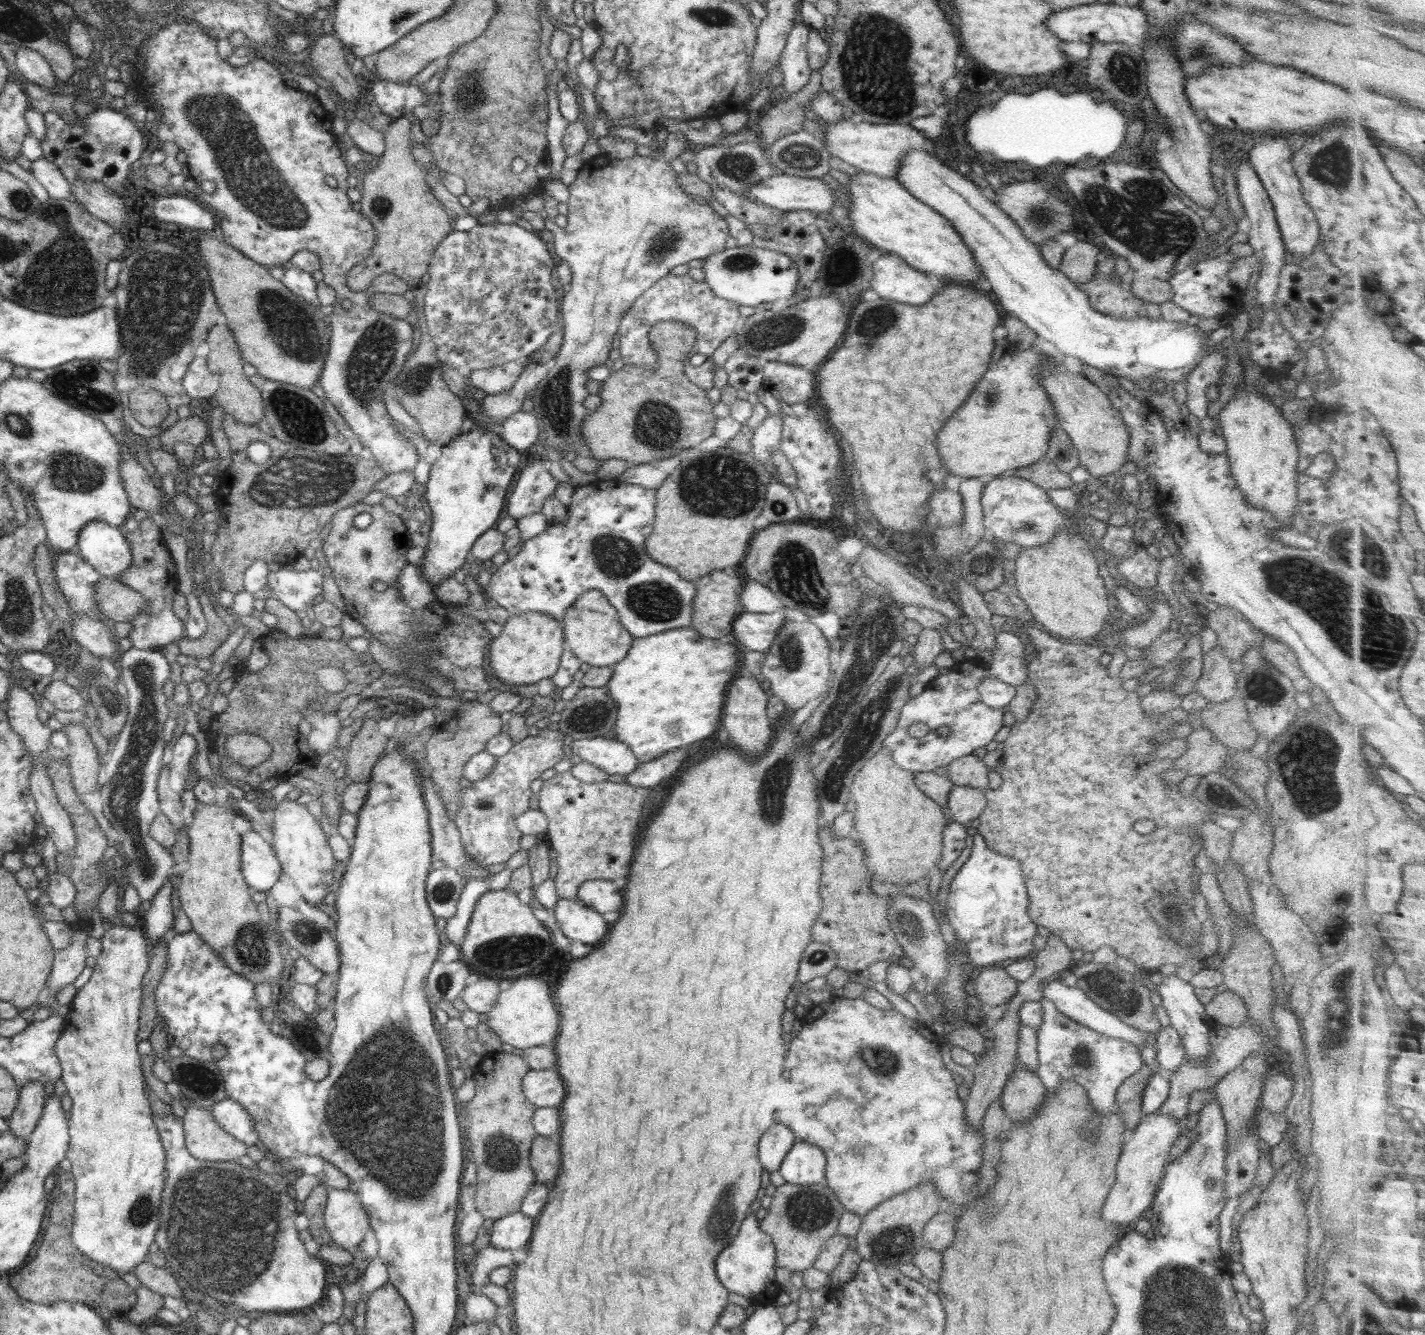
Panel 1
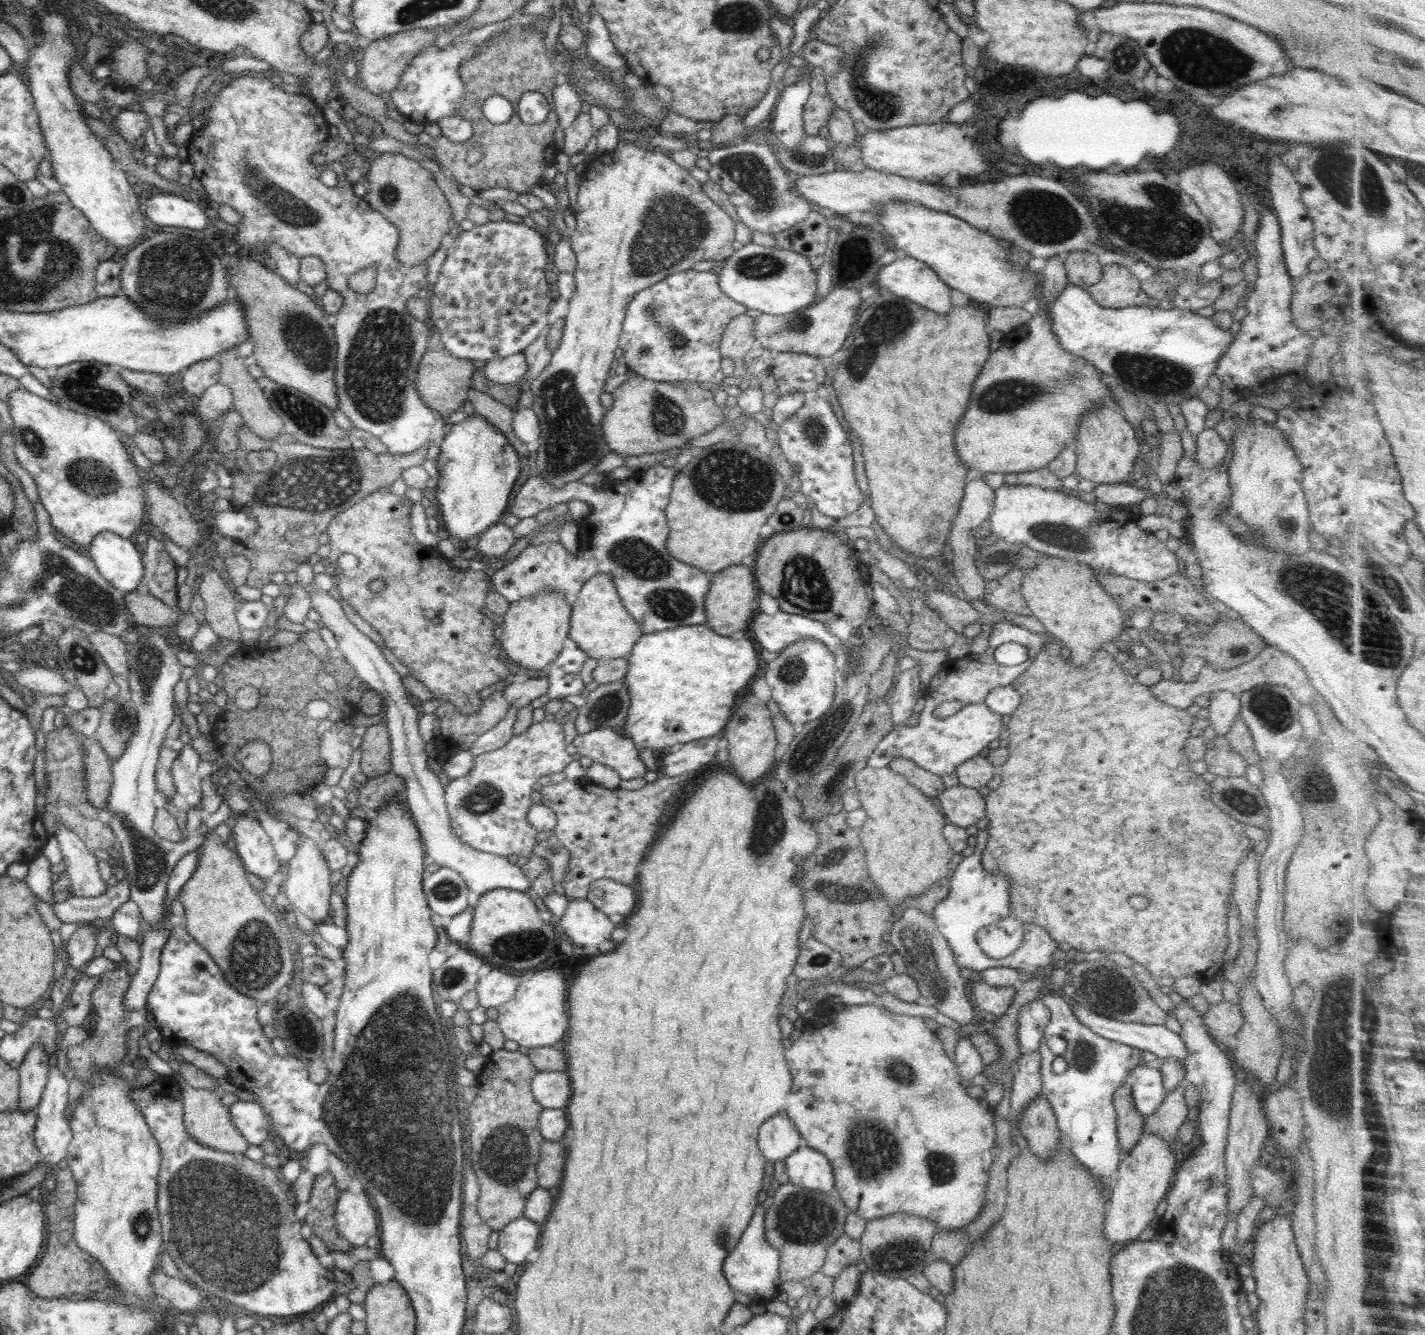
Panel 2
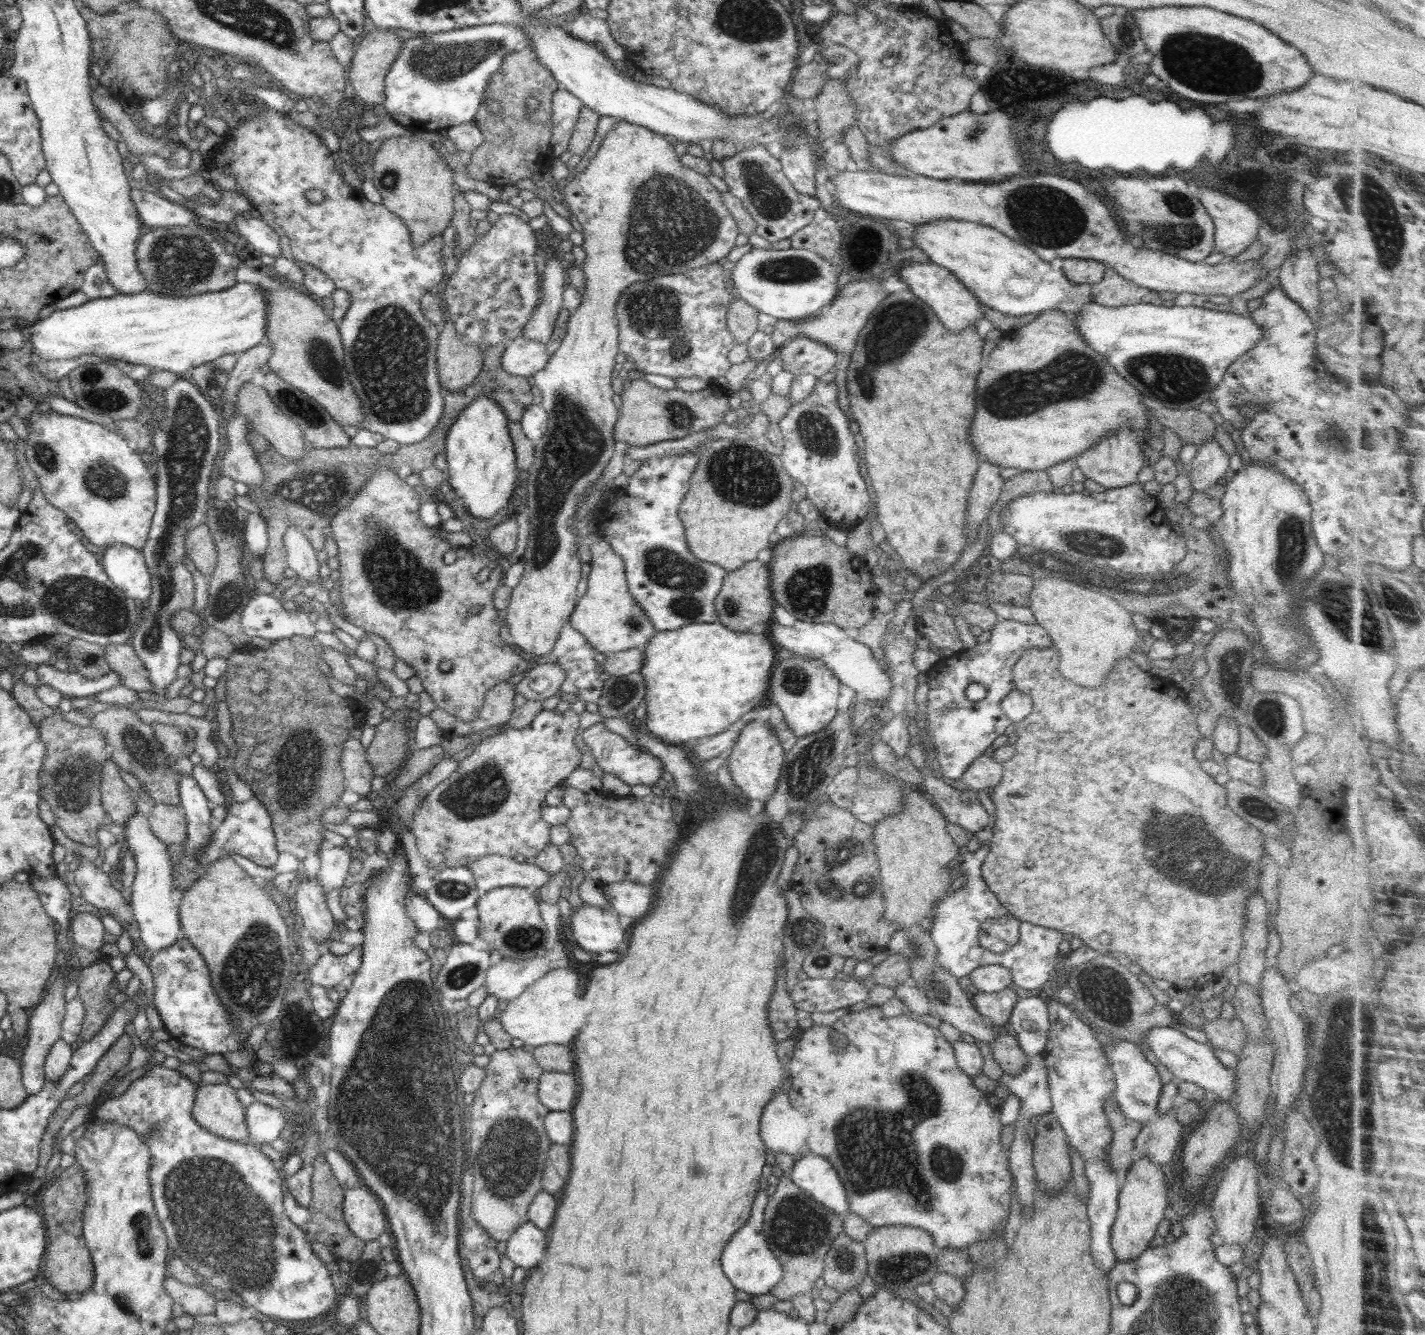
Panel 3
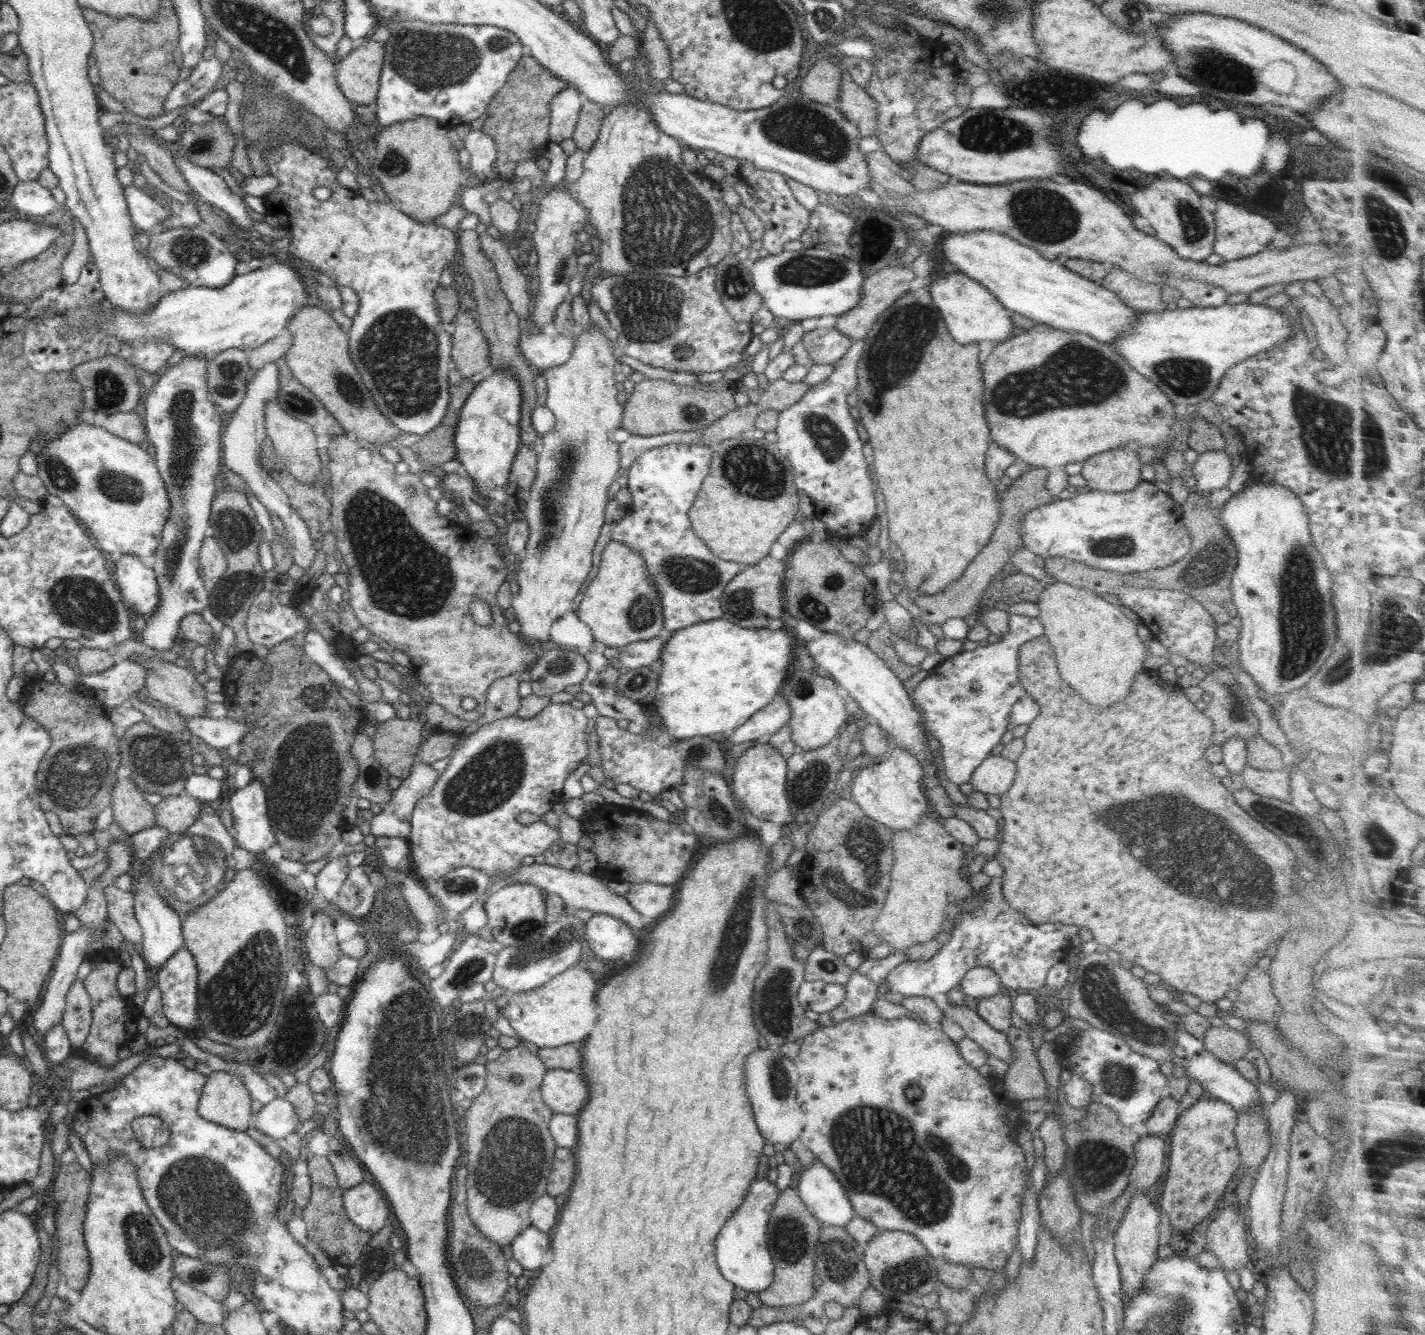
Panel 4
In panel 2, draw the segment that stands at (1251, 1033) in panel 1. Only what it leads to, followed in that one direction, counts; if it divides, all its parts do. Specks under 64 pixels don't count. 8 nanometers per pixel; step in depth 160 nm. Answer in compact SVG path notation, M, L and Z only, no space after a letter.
M1185 1083L1168 1091L1154 1114L1145 1118L1144 1133L1157 1134L1169 1147L1178 1139L1178 1129L1188 1118L1189 1107L1185 1101Z

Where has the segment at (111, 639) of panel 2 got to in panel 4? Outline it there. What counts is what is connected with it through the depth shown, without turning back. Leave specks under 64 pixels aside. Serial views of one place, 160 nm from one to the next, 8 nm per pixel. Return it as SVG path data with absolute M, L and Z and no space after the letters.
M144 654L130 656L129 659L149 668L145 676L144 687L147 689L147 694L152 698L168 705L169 708L175 710L184 717L206 717L204 709L206 708L206 704L209 703L205 697L207 690L201 683L196 681L196 675L194 675L194 672L192 672L190 668L182 668L175 663L162 661L156 657L148 657Z

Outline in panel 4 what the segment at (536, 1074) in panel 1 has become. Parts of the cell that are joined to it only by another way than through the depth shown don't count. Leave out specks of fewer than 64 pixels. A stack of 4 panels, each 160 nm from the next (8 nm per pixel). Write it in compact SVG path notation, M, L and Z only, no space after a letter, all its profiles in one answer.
M550 1068L541 1082L543 1101L554 1113L578 1115L578 1111L586 1104L585 1079L574 1071Z

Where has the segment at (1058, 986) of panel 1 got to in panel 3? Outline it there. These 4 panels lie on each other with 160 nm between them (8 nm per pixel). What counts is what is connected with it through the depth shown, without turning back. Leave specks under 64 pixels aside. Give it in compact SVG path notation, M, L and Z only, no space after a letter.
M1174 1025L1170 1027L1152 1027L1145 1034L1145 1042L1149 1049L1176 1078L1201 1086L1209 1097L1234 1102L1236 1100L1235 1069L1225 1067L1214 1055L1211 1045L1200 1043L1184 1035Z

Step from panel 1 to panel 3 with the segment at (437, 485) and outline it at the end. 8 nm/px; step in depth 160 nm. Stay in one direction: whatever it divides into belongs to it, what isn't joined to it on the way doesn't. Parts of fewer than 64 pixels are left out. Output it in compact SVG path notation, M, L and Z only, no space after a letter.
M480 395L458 415L446 438L444 455L448 467L447 480L456 496L464 501L468 516L478 520L495 518L499 512L506 510L514 482L521 476L509 424L504 409L494 400Z

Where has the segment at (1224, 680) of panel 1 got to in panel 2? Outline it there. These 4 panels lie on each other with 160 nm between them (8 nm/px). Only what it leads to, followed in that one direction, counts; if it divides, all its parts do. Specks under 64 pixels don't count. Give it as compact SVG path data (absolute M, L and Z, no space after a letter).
M1216 691L1209 694L1209 699L1209 712L1206 718L1209 719L1216 734L1225 736L1239 716L1239 697L1230 691Z

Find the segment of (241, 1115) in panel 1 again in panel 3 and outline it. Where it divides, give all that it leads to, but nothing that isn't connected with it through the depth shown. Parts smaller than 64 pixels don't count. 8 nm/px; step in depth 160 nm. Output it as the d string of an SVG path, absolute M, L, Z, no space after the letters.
M254 1101L245 1107L247 1131L253 1136L255 1144L273 1143L286 1127L287 1120L280 1108Z

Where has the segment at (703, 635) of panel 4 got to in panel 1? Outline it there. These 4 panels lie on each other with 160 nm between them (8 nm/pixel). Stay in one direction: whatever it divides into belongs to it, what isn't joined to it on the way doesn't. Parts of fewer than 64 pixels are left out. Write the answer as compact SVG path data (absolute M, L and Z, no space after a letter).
M685 627L635 638L628 654L613 665L607 684L609 695L617 704L617 719L614 732L618 741L628 745L639 764L644 764L664 753L686 744L708 738L721 722L722 704L726 684L742 671L744 649L738 644L720 643L717 639L705 638L696 630Z

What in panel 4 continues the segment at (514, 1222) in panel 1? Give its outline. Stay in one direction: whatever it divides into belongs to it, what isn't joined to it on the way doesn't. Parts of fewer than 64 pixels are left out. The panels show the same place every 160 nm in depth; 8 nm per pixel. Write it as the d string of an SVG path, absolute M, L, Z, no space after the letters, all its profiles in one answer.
M532 1224L527 1226L511 1242L513 1259L525 1269L536 1271L550 1250L550 1238L550 1233L542 1232Z

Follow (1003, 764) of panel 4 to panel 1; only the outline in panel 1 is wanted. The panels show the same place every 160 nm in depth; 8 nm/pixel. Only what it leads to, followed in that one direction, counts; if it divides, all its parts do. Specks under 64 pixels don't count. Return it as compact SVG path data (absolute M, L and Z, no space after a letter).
M966 755L950 762L947 777L954 785L988 789L989 767L976 755Z

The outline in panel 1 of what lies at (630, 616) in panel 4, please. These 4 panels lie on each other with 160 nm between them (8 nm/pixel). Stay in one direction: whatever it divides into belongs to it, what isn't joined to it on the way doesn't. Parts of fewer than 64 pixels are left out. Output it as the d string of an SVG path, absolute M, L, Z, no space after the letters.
M587 590L565 612L562 620L565 644L580 662L590 666L610 666L620 662L632 646L632 636L620 622L617 610L599 590Z

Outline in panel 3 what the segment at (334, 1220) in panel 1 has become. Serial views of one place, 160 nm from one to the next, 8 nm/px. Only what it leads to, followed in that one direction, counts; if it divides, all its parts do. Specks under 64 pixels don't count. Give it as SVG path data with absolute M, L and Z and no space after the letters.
M344 1189L343 1219L350 1232L364 1241L377 1240L388 1231L383 1204L370 1190Z

